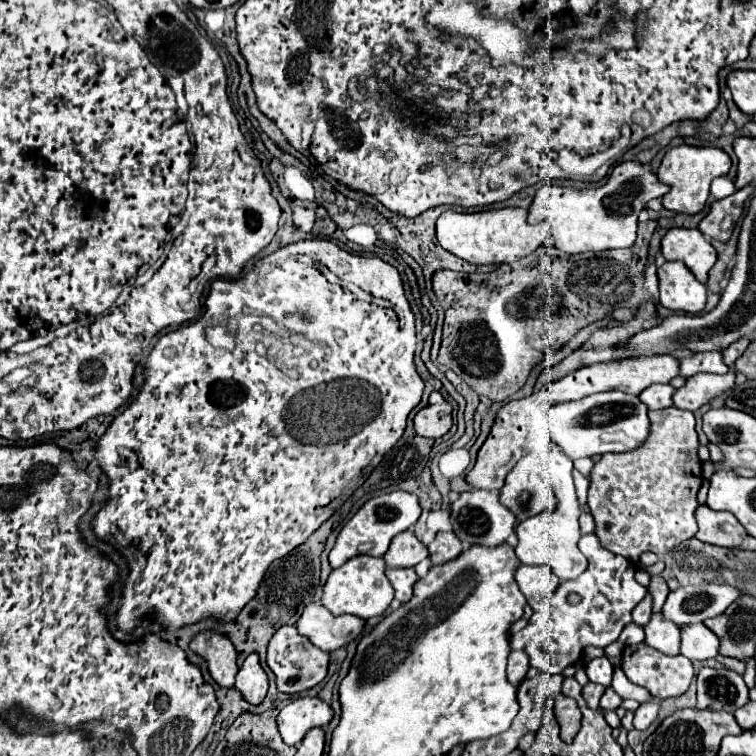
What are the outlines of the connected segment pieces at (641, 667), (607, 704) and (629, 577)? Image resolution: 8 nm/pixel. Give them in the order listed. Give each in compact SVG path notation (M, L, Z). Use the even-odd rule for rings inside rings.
M637 643L637 645L629 645L623 651L623 659L621 659L621 667L625 671L625 675L635 683L641 685L645 689L649 689L651 695L657 695L659 699L667 699L667 697L677 697L681 693L687 691L691 677L693 677L693 665L689 659L685 659L683 655L677 657L669 657L665 653L655 651L653 647L647 647L645 643Z
M605 689L603 697L601 697L601 707L603 709L617 709L619 703L621 703L621 697L613 689Z
M583 535L579 541L579 549L585 553L585 557L589 557L587 571L577 579L563 581L559 585L553 595L553 623L547 623L543 629L539 629L525 645L525 653L529 655L531 665L540 673L563 673L563 669L581 659L585 647L607 647L609 643L617 641L623 627L631 623L633 607L641 603L647 595L647 589L639 585L633 577L635 565L629 559L601 547L595 535ZM569 593L579 593L581 603L569 605Z

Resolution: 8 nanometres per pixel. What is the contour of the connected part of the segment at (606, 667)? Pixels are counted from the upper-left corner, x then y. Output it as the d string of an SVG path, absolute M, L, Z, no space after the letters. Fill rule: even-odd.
M605 655L597 657L597 659L591 659L587 663L587 677L593 683L609 687L611 679L613 679L613 665L611 665L611 661Z

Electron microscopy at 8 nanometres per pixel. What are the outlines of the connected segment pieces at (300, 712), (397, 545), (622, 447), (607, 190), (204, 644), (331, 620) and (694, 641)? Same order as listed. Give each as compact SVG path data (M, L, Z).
M301 697L287 703L277 715L277 725L281 739L287 745L297 745L305 733L313 727L327 727L333 719L333 709L329 703L317 697Z
M409 529L391 539L391 545L383 559L387 567L415 567L425 557L427 557L427 547Z
M603 391L587 395L577 401L555 403L547 409L547 431L563 453L575 461L581 457L595 457L603 453L621 453L637 449L649 433L647 407L637 397L623 391Z
M625 161L615 165L607 183L591 189L559 187L547 183L535 193L535 199L529 207L529 221L545 221L553 229L555 247L565 253L583 253L583 251L605 251L631 247L637 237L637 217L641 209L653 197L663 197L669 191L669 185L659 181L651 165L639 161Z
M205 629L193 637L189 647L195 653L199 653L205 661L209 659L207 663L209 673L221 687L233 687L239 669L235 663L237 661L235 647L227 635Z
M309 603L297 621L299 633L309 637L313 645L327 653L355 641L363 633L363 627L365 619L357 615L335 617L331 611L317 603Z
M703 623L681 629L681 653L689 659L711 659L719 655L719 637Z

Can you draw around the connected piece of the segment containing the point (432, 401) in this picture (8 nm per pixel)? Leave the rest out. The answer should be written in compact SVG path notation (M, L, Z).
M437 391L429 395L427 407L423 407L413 419L415 433L421 437L443 437L451 423L451 405Z

